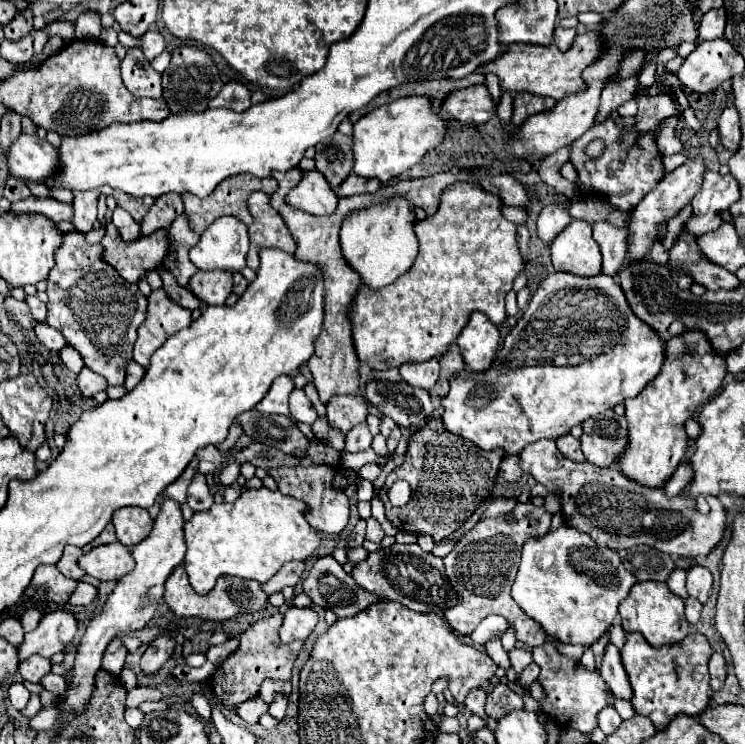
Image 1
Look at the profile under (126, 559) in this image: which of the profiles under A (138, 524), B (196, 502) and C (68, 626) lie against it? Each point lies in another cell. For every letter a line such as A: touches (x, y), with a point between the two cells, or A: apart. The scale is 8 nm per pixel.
A: touches (123, 544)
B: apart
C: apart

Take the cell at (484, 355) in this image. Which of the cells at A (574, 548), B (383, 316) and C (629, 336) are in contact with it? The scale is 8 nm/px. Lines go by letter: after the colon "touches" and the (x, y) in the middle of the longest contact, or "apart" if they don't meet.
A: apart
B: touches (469, 318)
C: touches (488, 367)

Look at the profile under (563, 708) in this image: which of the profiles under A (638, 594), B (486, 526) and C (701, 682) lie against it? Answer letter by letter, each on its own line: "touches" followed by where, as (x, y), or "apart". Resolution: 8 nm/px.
A: apart
B: touches (539, 645)
C: touches (633, 707)

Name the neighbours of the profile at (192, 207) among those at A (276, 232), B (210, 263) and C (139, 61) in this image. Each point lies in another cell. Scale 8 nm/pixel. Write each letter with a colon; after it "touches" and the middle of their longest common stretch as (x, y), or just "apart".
A: touches (247, 206)
B: touches (223, 216)
C: apart

